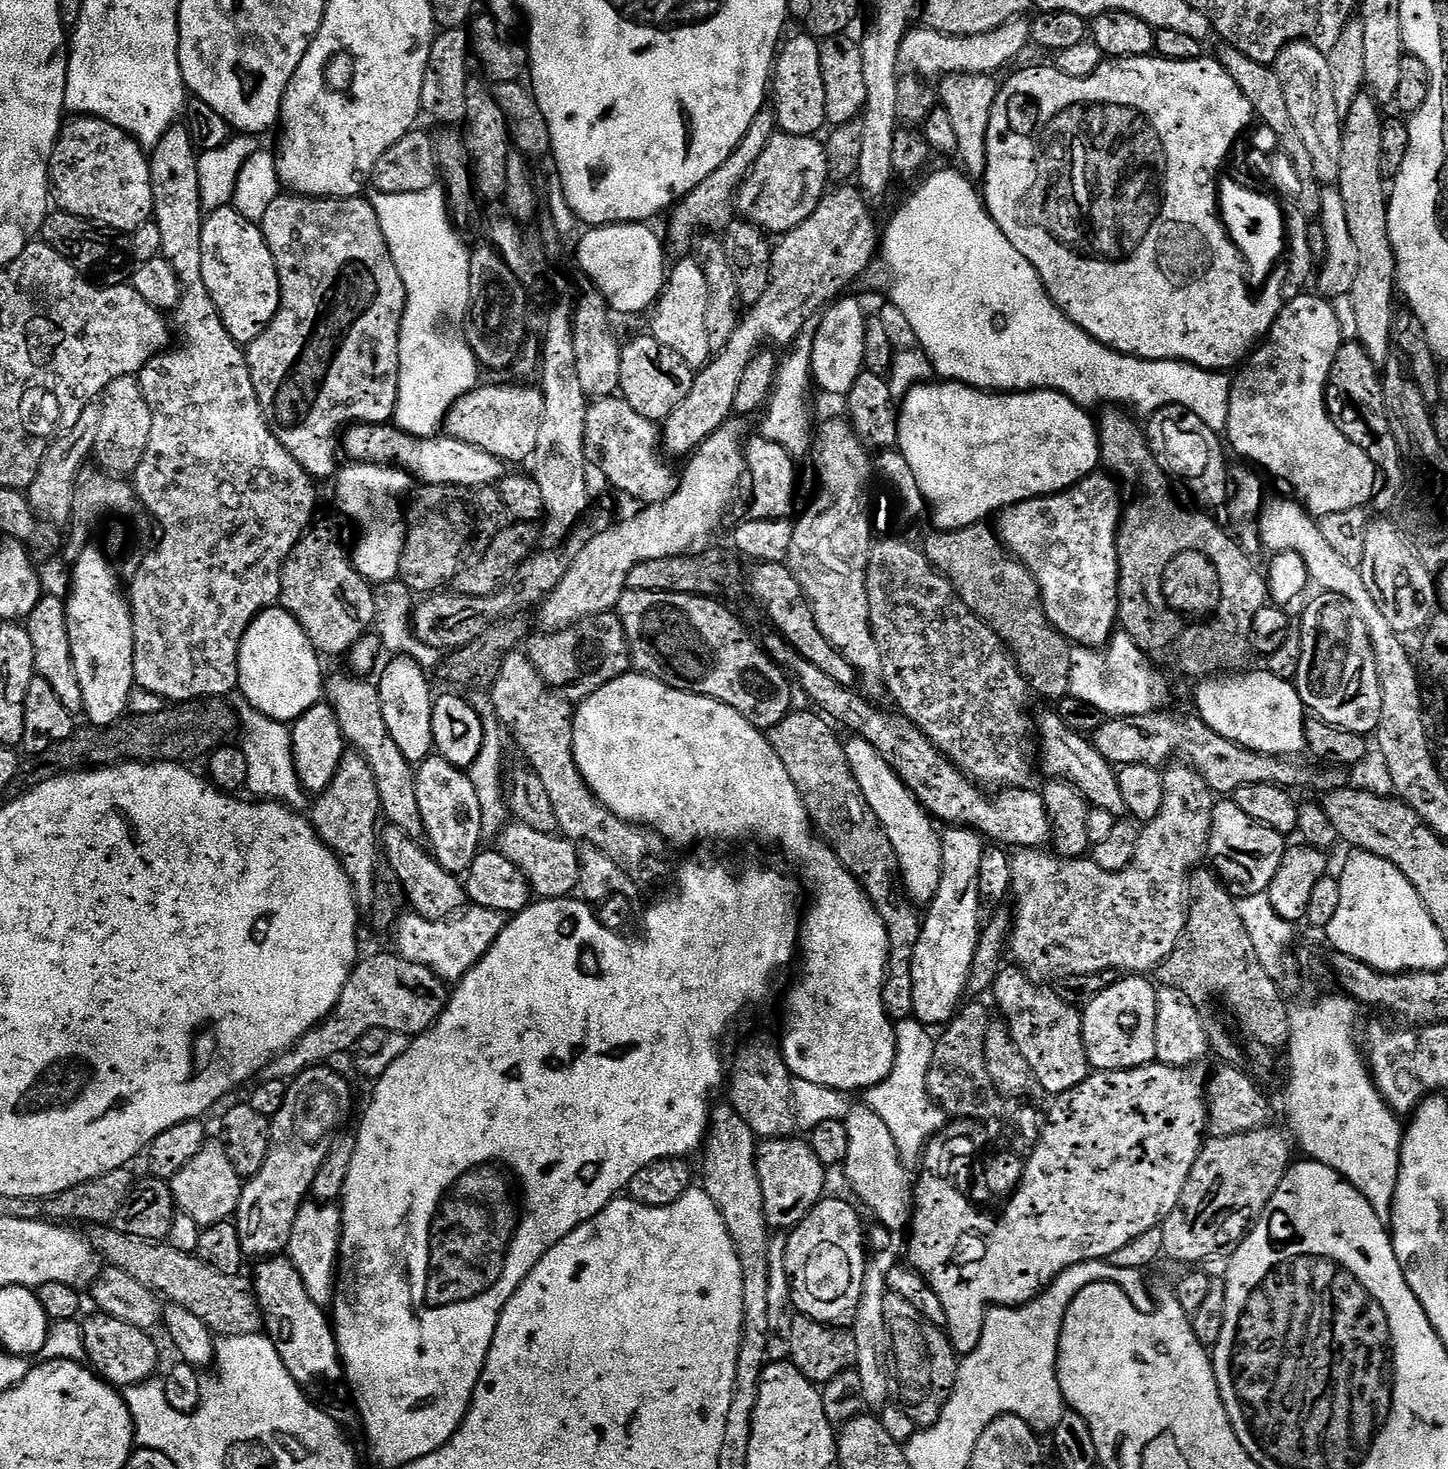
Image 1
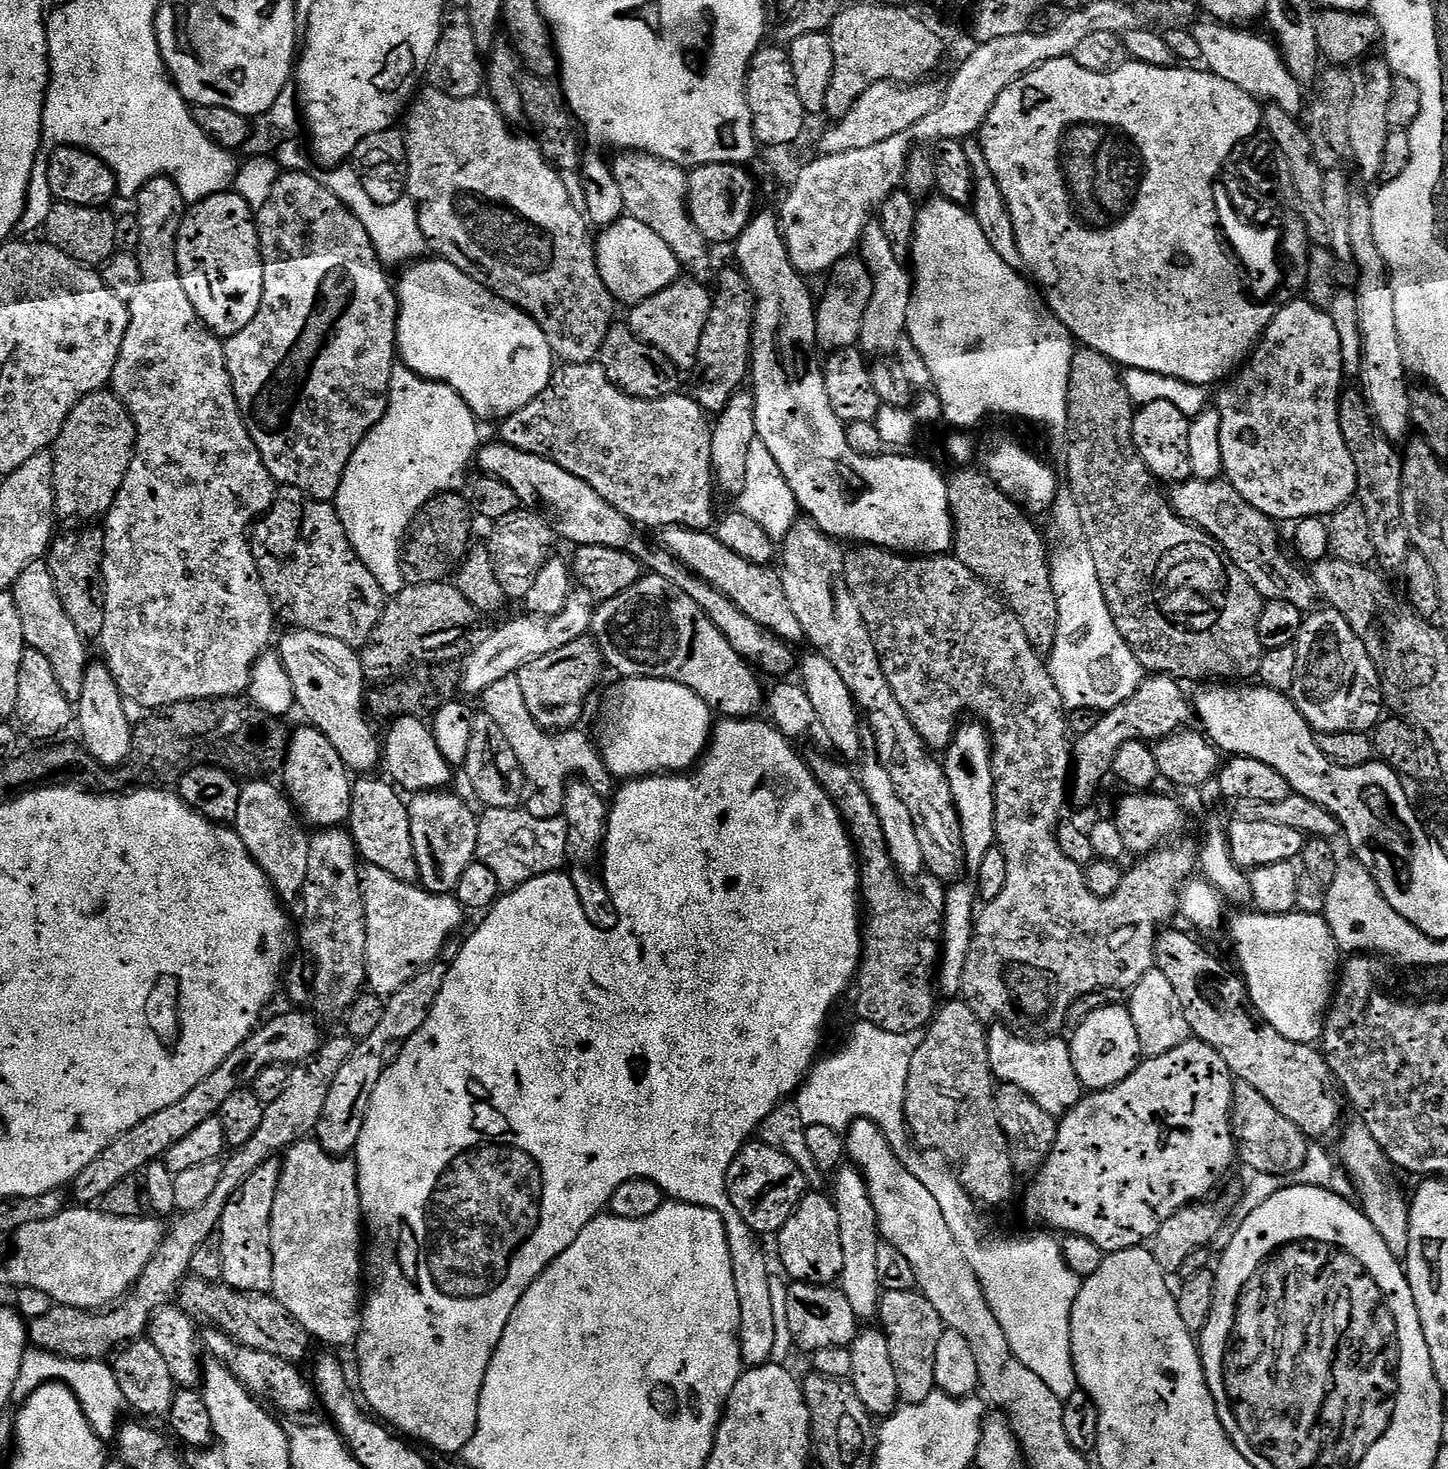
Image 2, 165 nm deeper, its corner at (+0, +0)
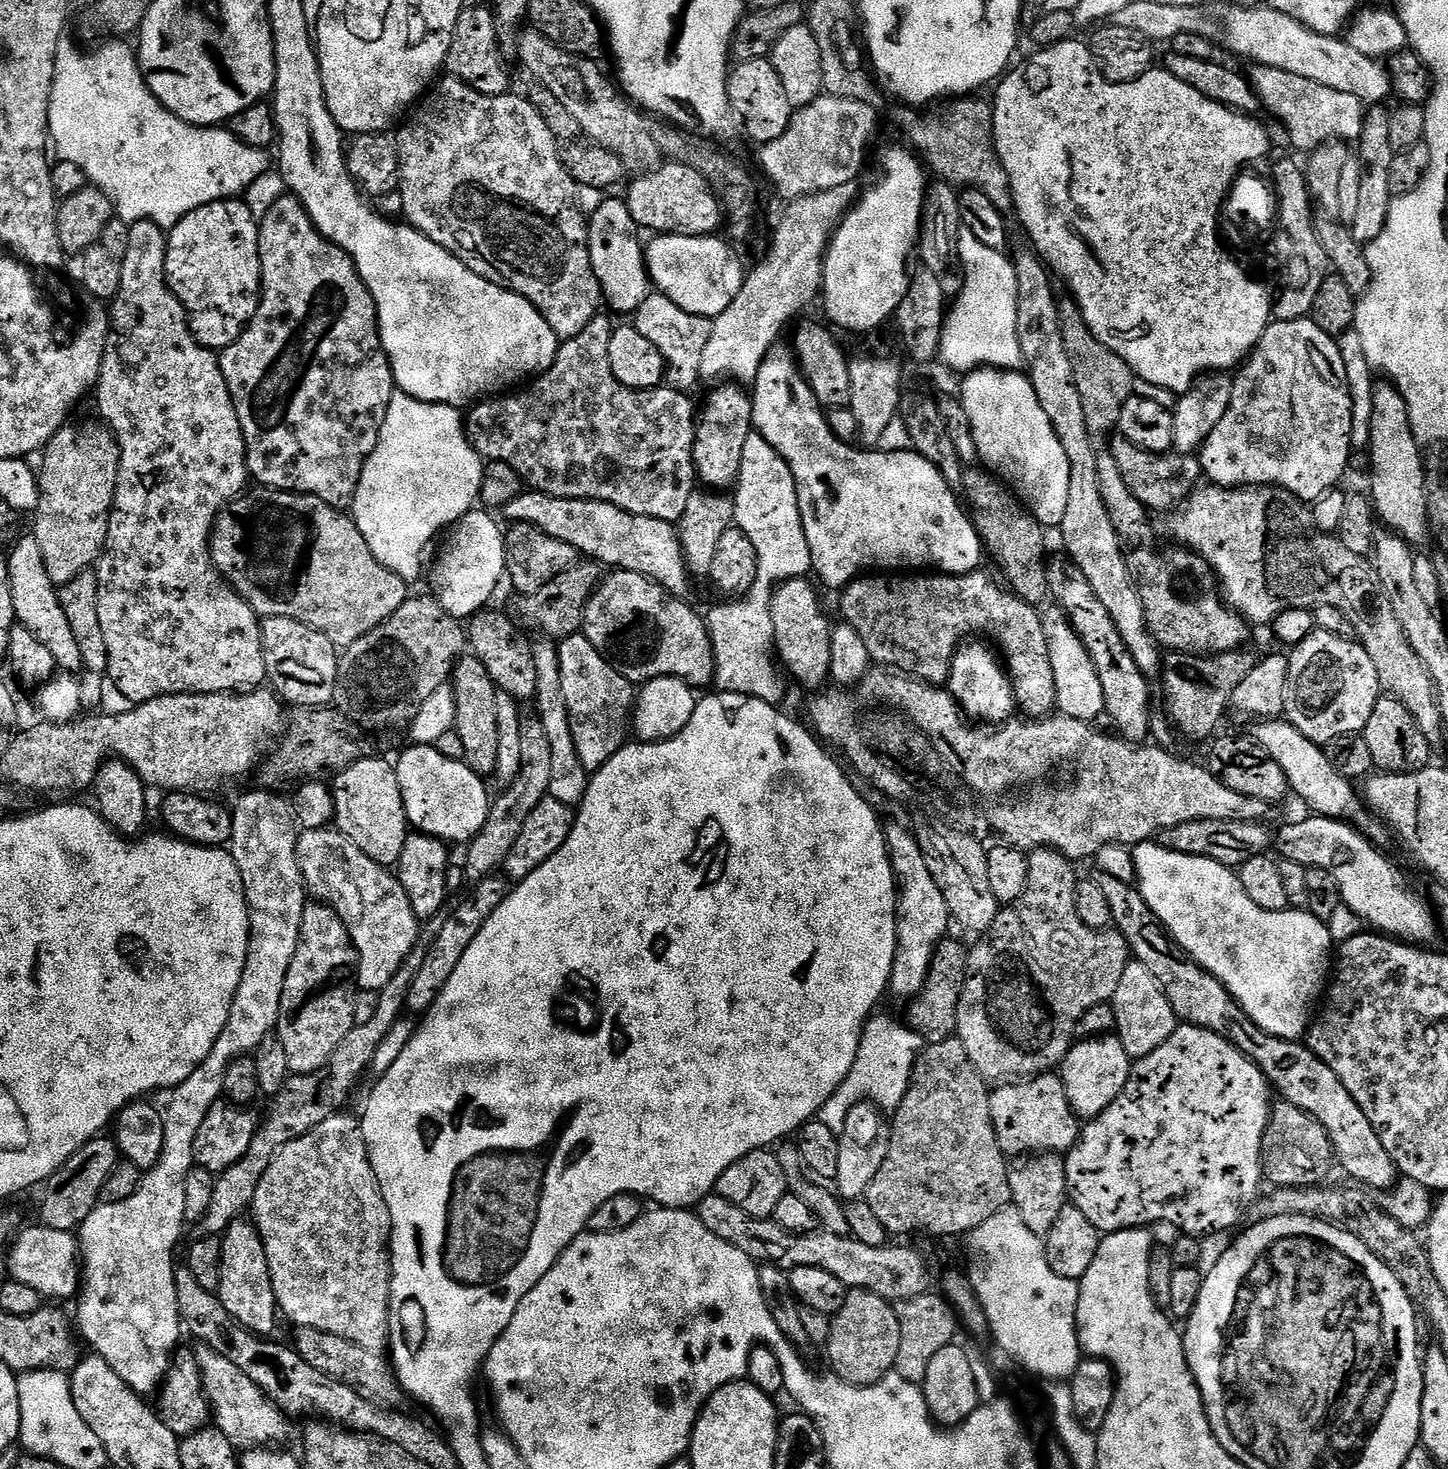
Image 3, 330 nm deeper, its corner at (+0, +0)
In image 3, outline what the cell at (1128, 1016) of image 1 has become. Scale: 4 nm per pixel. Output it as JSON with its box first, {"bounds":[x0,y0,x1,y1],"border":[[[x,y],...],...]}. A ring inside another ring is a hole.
{"bounds":[1062,1035,1133,1118],"border":[[[1115,1035],[1097,1036],[1095,1038],[1084,1038],[1079,1042],[1073,1043],[1072,1049],[1068,1051],[1067,1056],[1062,1061],[1062,1079],[1064,1088],[1068,1092],[1068,1101],[1072,1103],[1072,1109],[1080,1118],[1091,1118],[1102,1114],[1118,1094],[1128,1084],[1128,1076],[1132,1073],[1133,1057],[1129,1056],[1128,1051]]]}

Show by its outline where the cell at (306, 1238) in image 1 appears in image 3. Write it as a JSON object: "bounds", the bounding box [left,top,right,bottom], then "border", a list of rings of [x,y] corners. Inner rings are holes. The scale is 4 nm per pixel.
{"bounds":[254,1114,394,1350],"border":[[[337,1114],[326,1118],[322,1126],[314,1126],[302,1138],[294,1142],[284,1144],[276,1152],[276,1156],[270,1162],[266,1174],[258,1182],[256,1199],[254,1201],[256,1212],[255,1219],[259,1224],[259,1232],[263,1237],[264,1255],[271,1265],[271,1282],[275,1289],[278,1308],[293,1320],[296,1328],[313,1327],[316,1331],[329,1332],[332,1335],[341,1336],[344,1339],[356,1341],[360,1346],[373,1350],[380,1350],[386,1344],[388,1326],[388,1298],[390,1295],[390,1256],[388,1260],[388,1239],[394,1236],[392,1230],[392,1215],[384,1201],[384,1195],[380,1184],[376,1180],[376,1171],[372,1169],[372,1162],[368,1158],[368,1147],[364,1141],[364,1135],[360,1132],[359,1119],[354,1115],[344,1116]]]}

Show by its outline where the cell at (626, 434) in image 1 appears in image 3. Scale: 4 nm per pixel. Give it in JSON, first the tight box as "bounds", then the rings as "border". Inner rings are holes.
{"bounds":[466,314,698,522],"border":[[[597,314],[586,326],[586,330],[579,332],[577,336],[565,339],[557,347],[556,360],[551,368],[543,373],[526,392],[514,392],[485,399],[477,403],[466,418],[466,431],[471,439],[472,447],[490,462],[502,461],[513,466],[522,480],[534,490],[544,492],[553,498],[566,500],[603,500],[605,504],[613,504],[624,512],[635,516],[643,516],[649,520],[667,520],[679,522],[686,514],[686,506],[693,503],[692,491],[698,488],[696,478],[696,464],[692,460],[692,444],[696,441],[696,425],[698,423],[697,409],[692,409],[691,395],[677,390],[671,386],[661,386],[655,390],[640,390],[622,386],[614,378],[614,374],[608,368],[610,338],[614,331],[614,324]]]}

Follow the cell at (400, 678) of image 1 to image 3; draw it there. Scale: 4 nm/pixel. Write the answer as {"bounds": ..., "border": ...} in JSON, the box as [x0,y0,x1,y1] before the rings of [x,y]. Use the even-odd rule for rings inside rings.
{"bounds":[394,743,476,845],"border":[[[413,743],[409,747],[394,764],[407,823],[417,833],[445,842],[453,840],[461,845],[471,842],[476,836],[472,833],[474,769],[469,768],[464,760],[446,758],[433,745]]]}

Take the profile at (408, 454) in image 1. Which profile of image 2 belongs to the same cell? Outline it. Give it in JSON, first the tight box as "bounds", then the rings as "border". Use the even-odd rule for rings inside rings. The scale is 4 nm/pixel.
{"bounds":[476,440,798,678],"border":[[[501,440],[485,443],[477,451],[476,466],[483,475],[490,475],[506,482],[516,494],[523,507],[541,514],[555,535],[575,547],[606,546],[630,553],[653,575],[666,578],[678,586],[688,597],[697,602],[699,608],[718,626],[723,636],[734,646],[734,650],[745,660],[754,663],[761,671],[784,678],[794,672],[798,664],[795,652],[775,633],[767,632],[760,624],[750,619],[732,599],[707,580],[689,571],[667,548],[654,546],[639,533],[637,525],[607,502],[586,481],[576,478],[558,464],[540,455],[518,450]]]}

